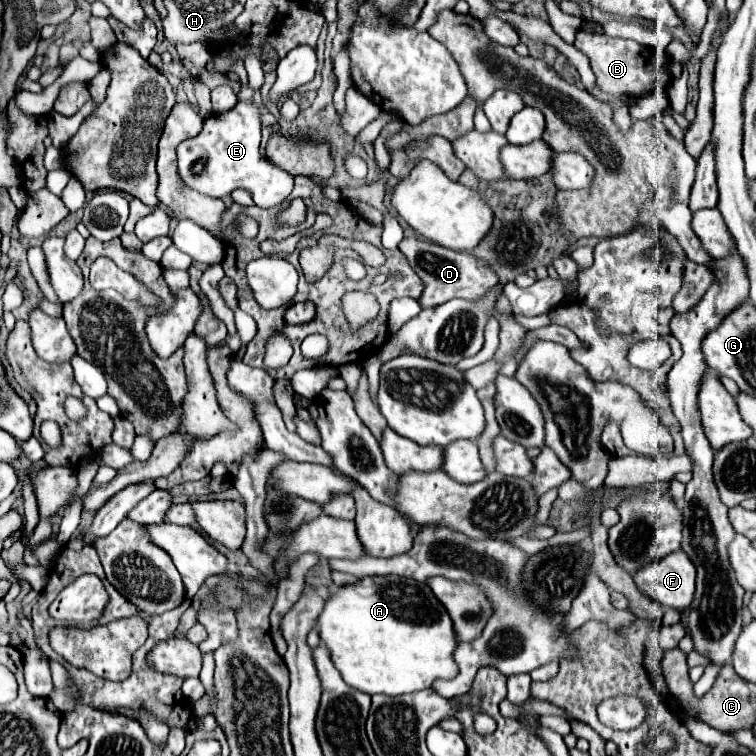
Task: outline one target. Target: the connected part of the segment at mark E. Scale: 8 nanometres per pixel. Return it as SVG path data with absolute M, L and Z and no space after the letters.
M238 102L224 116L214 114L204 122L198 136L178 146L178 170L184 184L200 194L222 198L236 188L252 192L262 208L278 206L294 186L294 178L260 154L260 112L254 102Z

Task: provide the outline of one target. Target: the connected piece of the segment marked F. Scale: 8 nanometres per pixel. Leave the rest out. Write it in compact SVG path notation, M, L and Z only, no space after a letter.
M684 550L668 554L664 560L652 562L634 574L634 582L652 600L678 612L690 608L696 590L696 568Z

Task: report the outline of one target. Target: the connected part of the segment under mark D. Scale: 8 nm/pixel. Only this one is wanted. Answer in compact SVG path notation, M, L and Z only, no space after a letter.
M416 236L404 238L398 244L398 248L406 256L410 268L424 280L426 288L420 298L422 308L432 308L432 306L438 306L452 298L480 300L480 296L484 296L484 292L492 290L498 284L498 276L492 272L492 268L488 268L488 264L484 264L484 260L480 260L472 254L448 250L444 246L436 246L428 240L416 238Z

